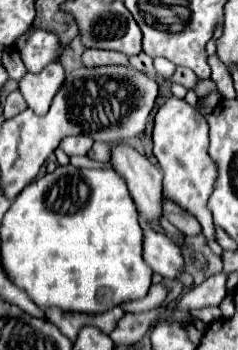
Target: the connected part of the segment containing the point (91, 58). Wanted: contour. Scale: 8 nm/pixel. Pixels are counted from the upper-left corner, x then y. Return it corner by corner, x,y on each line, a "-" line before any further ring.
84,50
82,54
82,64
92,68
92,66
106,66
106,64
122,64
128,66
128,56
122,52
108,52
108,50

